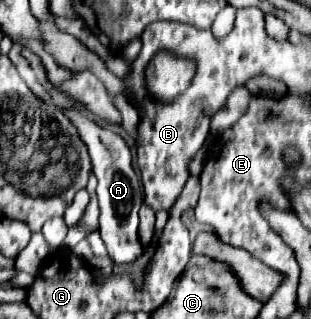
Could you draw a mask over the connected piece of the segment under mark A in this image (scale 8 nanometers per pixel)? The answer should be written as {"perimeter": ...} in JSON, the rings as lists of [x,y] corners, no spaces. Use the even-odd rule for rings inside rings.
{"perimeter":[[[70,110],[68,116],[76,124],[82,142],[88,148],[92,158],[92,172],[98,178],[98,206],[100,206],[100,236],[106,244],[108,256],[114,264],[130,264],[142,254],[142,244],[138,238],[138,210],[142,204],[140,180],[132,168],[132,158],[126,142],[114,134],[112,130],[104,130],[96,122],[92,122],[86,114]]]}

